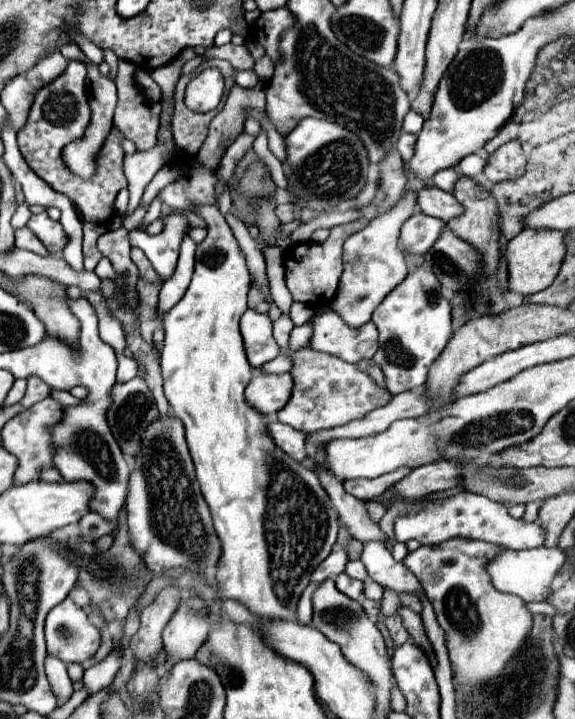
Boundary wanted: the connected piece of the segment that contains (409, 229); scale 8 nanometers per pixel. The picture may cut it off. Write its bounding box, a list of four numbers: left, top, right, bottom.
[400,217,446,255]

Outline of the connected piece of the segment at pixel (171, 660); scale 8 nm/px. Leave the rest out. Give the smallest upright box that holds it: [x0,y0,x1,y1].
[162,609,212,667]

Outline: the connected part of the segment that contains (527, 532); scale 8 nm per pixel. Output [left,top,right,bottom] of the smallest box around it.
[394,491,544,549]

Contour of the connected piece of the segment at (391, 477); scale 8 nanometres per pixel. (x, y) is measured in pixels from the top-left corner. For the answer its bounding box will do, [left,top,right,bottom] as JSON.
[344,469,410,499]

